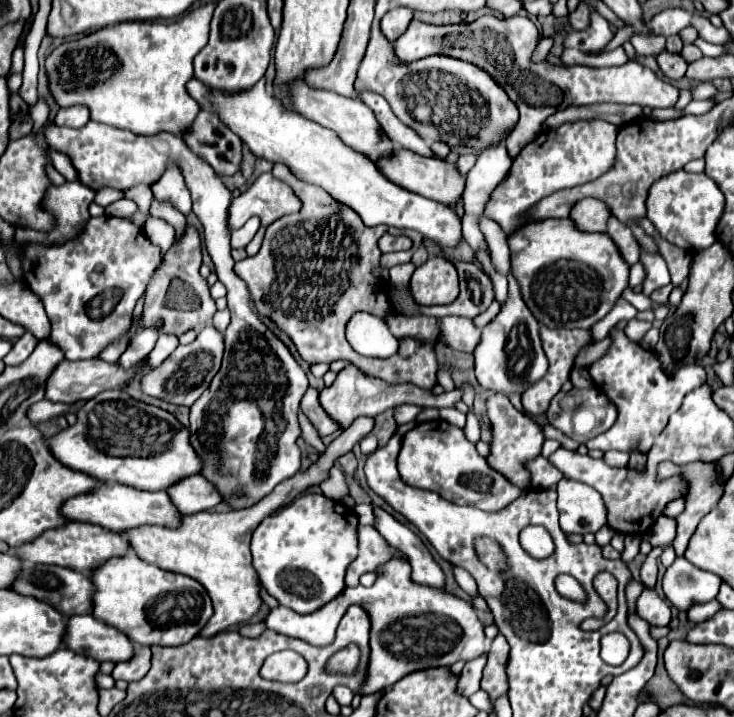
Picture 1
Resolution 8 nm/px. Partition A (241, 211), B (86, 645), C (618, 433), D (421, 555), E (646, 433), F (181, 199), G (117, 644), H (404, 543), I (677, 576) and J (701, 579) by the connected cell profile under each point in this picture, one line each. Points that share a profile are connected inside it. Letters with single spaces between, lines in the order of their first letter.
A
B G
C E
D H
F
I J

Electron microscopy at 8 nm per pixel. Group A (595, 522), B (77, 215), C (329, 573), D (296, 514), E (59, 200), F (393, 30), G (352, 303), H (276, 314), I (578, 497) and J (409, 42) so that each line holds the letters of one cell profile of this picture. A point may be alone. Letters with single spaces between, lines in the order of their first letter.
A I
B E
C D
F
G H
J

